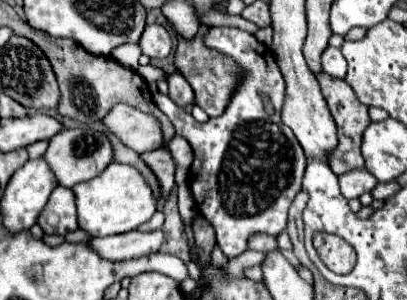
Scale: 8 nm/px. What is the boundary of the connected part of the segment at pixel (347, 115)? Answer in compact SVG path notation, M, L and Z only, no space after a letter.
M320 73L316 79L320 83L322 95L328 103L330 113L332 113L332 119L336 121L336 127L338 127L338 147L328 157L330 168L336 175L340 175L340 173L346 173L348 169L364 167L364 161L360 155L360 141L362 141L362 133L364 133L366 125L370 125L368 107L358 101L358 97L354 95L354 89L344 79L336 79L336 77L330 77L326 73Z

